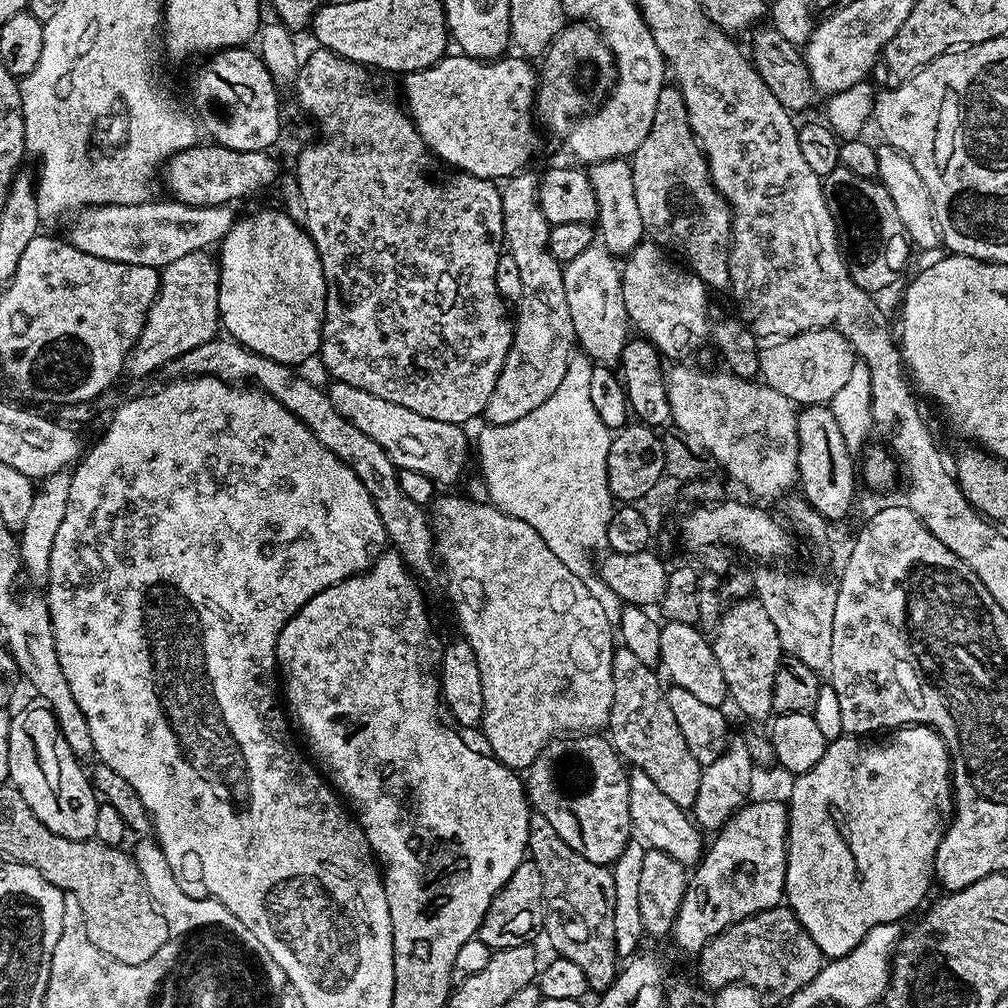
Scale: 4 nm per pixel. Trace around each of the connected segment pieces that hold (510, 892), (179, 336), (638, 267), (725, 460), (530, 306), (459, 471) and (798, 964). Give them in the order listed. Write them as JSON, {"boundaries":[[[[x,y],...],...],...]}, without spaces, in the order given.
{"boundaries":[[[[526,858],[510,874],[510,878],[494,894],[490,906],[480,923],[478,938],[486,942],[490,949],[509,948],[510,946],[522,946],[535,941],[536,935],[541,935],[544,926],[544,887],[542,886],[542,874],[538,866],[531,858]]],[[[211,251],[186,254],[170,262],[160,272],[160,289],[146,322],[142,334],[136,339],[136,345],[124,363],[123,375],[140,380],[152,371],[163,369],[174,358],[202,346],[202,342],[217,339],[221,327],[218,306],[220,266],[217,257]]],[[[644,239],[627,256],[621,269],[624,304],[629,321],[641,331],[643,337],[649,339],[665,358],[672,358],[674,362],[689,359],[688,356],[694,353],[708,338],[712,324],[708,310],[709,289],[699,275],[691,269],[678,266],[668,260],[669,256],[665,249],[650,239]]],[[[677,363],[666,372],[671,423],[693,436],[740,484],[760,496],[776,496],[797,483],[799,415],[786,394],[778,394],[759,379],[738,377],[729,370],[703,372]]],[[[532,170],[517,172],[503,185],[502,212],[504,218],[504,244],[512,251],[512,260],[516,263],[516,272],[520,275],[520,309],[514,312],[514,327],[512,329],[512,345],[506,354],[506,362],[498,374],[498,382],[494,382],[494,390],[486,402],[482,416],[488,424],[506,424],[525,417],[537,409],[554,394],[566,375],[567,364],[578,345],[574,332],[574,324],[570,318],[567,306],[566,289],[563,286],[564,269],[548,248],[553,225],[549,223],[543,206],[540,203],[541,177],[535,176]]],[[[341,380],[329,385],[326,391],[334,410],[358,426],[366,438],[374,438],[387,455],[392,452],[391,456],[400,460],[400,466],[408,464],[406,470],[418,470],[418,474],[426,474],[440,486],[454,483],[463,474],[468,464],[468,436],[461,425],[422,418],[422,414],[414,414],[414,410],[398,406],[398,402],[386,402],[386,398],[378,398],[378,394],[358,390],[358,386],[350,386]]],[[[786,906],[780,912],[780,920],[784,920],[780,932],[760,932],[760,920],[750,917],[718,933],[698,953],[699,983],[708,990],[727,984],[749,984],[767,1003],[769,1000],[772,1004],[783,1005],[823,970],[826,958],[791,908]]]]}

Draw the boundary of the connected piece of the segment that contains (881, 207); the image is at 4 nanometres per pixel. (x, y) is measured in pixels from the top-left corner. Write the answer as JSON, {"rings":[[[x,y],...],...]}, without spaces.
{"rings":[[[843,167],[836,168],[830,175],[823,177],[822,183],[826,206],[834,218],[844,259],[848,261],[848,273],[862,290],[879,294],[883,288],[890,287],[899,278],[900,271],[908,264],[908,248],[910,249],[910,241],[904,233],[902,218],[898,218],[898,210],[890,199],[890,194],[879,179],[859,177],[858,174]]]}

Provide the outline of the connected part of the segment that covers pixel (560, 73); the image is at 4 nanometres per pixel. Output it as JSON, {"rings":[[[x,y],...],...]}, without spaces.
{"rings":[[[569,23],[553,38],[543,53],[544,65],[538,68],[535,115],[554,135],[567,137],[577,120],[596,111],[602,101],[616,87],[616,60],[599,28],[587,23]]]}

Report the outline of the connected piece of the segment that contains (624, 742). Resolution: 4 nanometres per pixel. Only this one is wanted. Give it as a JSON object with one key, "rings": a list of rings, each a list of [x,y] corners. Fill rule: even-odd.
{"rings":[[[617,647],[612,653],[612,677],[614,678],[614,702],[610,706],[610,718],[606,725],[607,735],[612,747],[632,768],[640,768],[658,785],[662,794],[667,794],[678,806],[691,810],[698,795],[701,764],[694,754],[683,746],[677,748],[652,748],[655,744],[664,744],[668,736],[656,732],[659,728],[671,729],[674,714],[667,704],[665,689],[655,676],[654,668],[644,665],[628,648]],[[652,732],[656,732],[652,736]]]}

